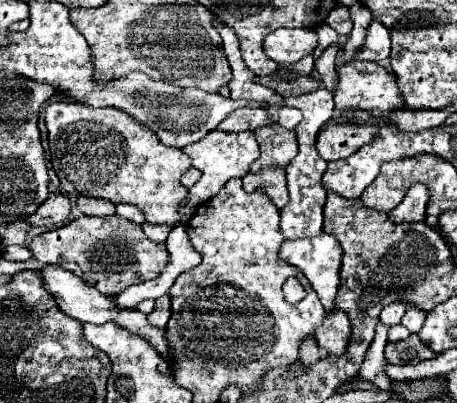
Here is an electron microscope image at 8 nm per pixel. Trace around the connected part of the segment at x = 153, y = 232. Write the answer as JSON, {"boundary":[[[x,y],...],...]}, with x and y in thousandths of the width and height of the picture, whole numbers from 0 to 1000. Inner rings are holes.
{"boundary":[[[315,553],[315,558],[311,558],[311,573],[315,573],[319,588],[333,593],[333,598],[359,598],[359,593],[368,588],[372,568],[376,568],[372,558],[328,558],[328,553]]]}

